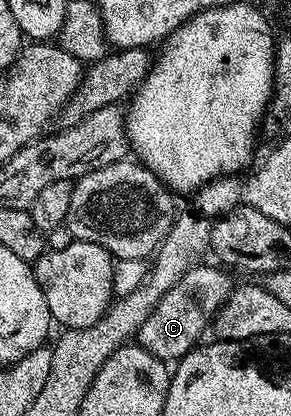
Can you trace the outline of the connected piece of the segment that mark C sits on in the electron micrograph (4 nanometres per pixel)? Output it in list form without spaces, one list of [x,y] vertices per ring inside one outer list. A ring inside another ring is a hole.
[[[197,263],[192,266],[186,275],[150,311],[146,323],[142,323],[138,334],[138,343],[143,349],[154,354],[160,361],[165,363],[179,362],[191,349],[201,344],[204,332],[209,332],[210,326],[215,322],[217,313],[226,303],[226,299],[232,294],[234,280],[227,273],[227,268],[216,265],[204,265]]]

